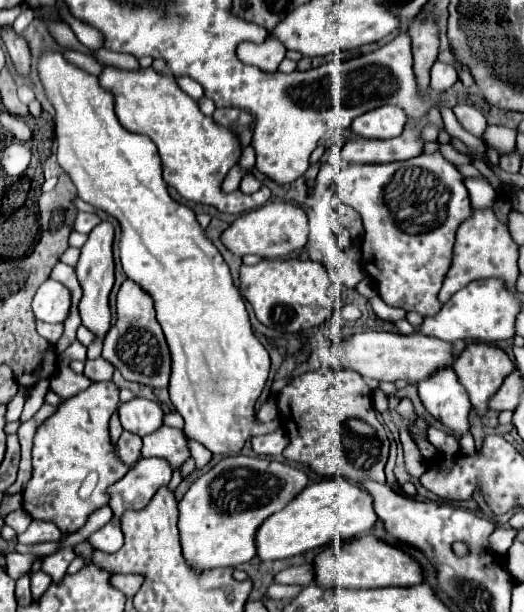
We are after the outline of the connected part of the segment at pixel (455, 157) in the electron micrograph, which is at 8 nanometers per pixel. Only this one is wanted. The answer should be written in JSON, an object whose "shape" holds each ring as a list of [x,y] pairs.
{"shape":[[[445,143],[445,145],[441,145],[439,147],[439,153],[447,159],[447,161],[451,161],[453,165],[461,165],[461,163],[471,163],[471,159],[467,157],[467,155],[463,155],[463,153],[459,153],[457,149],[453,149],[449,143]]]}

